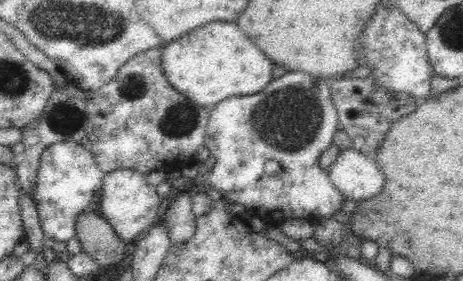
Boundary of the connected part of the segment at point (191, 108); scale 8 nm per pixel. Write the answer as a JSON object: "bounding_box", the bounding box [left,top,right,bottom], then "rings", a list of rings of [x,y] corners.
{"bounding_box":[85,46,211,173],"rings":[[[164,46],[136,54],[120,68],[112,81],[91,92],[91,97],[86,100],[85,112],[89,115],[87,138],[91,142],[90,151],[94,155],[96,164],[105,173],[118,168],[148,173],[166,170],[170,166],[180,166],[194,157],[198,148],[205,143],[211,111],[207,107],[192,104],[189,98],[170,86],[162,71],[162,48]]]}

